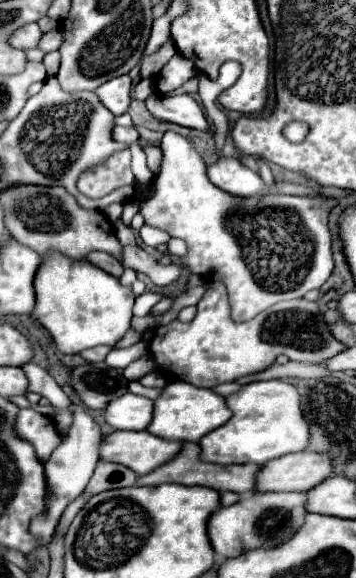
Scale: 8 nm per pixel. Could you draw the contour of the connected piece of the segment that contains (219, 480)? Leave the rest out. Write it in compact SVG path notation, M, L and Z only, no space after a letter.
M183 443L181 451L169 461L153 469L149 475L137 477L135 485L161 485L161 483L181 483L181 485L203 485L211 487L215 491L235 491L245 493L253 491L251 485L255 485L255 473L259 471L259 465L247 463L247 465L217 465L217 463L201 463L199 459L199 445L197 443Z

